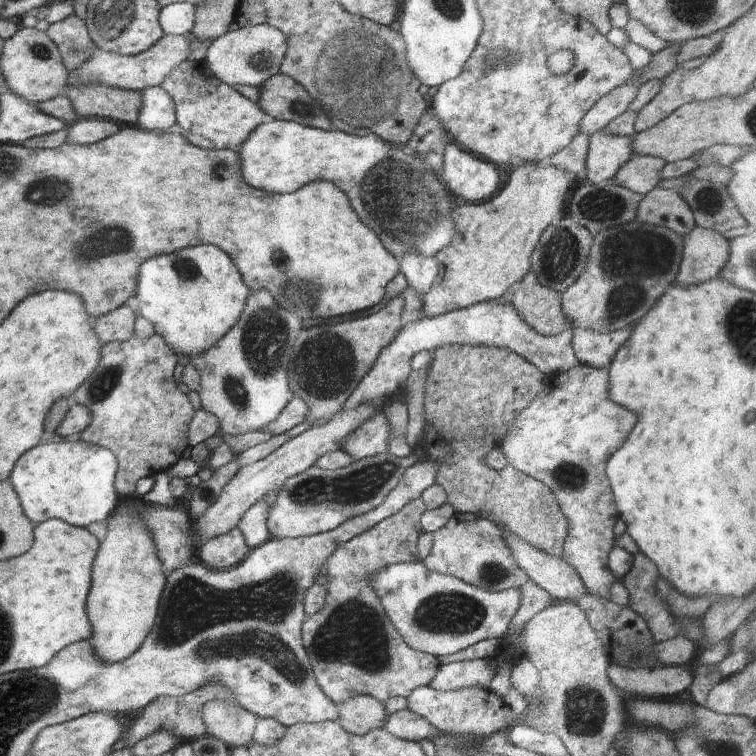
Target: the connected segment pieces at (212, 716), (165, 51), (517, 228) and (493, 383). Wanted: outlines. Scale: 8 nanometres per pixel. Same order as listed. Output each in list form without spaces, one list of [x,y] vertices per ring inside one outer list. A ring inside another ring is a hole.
[[[212,701],[204,705],[202,714],[208,735],[222,739],[230,748],[252,744],[258,717],[240,703]]]
[[[165,33],[158,42],[155,42],[148,50],[138,53],[137,55],[121,55],[118,53],[104,51],[98,49],[97,52],[87,60],[80,69],[69,72],[69,82],[79,81],[94,81],[95,83],[102,83],[109,87],[116,87],[119,89],[126,89],[131,91],[143,91],[146,87],[160,87],[166,76],[170,74],[181,62],[188,60],[192,48],[192,42],[188,41],[184,35],[178,36],[170,33]]]
[[[548,160],[544,162],[536,161],[524,161],[518,162],[512,166],[512,172],[506,181],[506,185],[496,196],[483,203],[479,204],[468,204],[455,208],[450,212],[452,218],[455,222],[455,233],[453,238],[450,241],[448,246],[445,246],[440,252],[437,252],[434,258],[437,260],[438,272],[437,277],[434,279],[434,284],[432,284],[431,289],[421,298],[423,301],[423,309],[426,309],[428,317],[435,317],[446,312],[450,312],[456,309],[463,309],[464,307],[469,307],[470,305],[478,304],[484,301],[498,301],[506,292],[513,290],[514,287],[524,278],[524,275],[531,270],[531,254],[534,250],[534,247],[538,244],[540,235],[545,231],[547,226],[550,226],[555,220],[560,219],[561,217],[571,217],[570,210],[570,199],[573,196],[573,193],[578,189],[582,184],[586,183],[587,180],[576,178],[572,173],[563,171],[562,169],[556,168],[549,164]]]
[[[444,345],[435,348],[431,358],[432,366],[425,382],[423,417],[425,425],[421,439],[412,453],[419,456],[417,463],[439,462],[435,483],[447,494],[448,500],[458,513],[474,513],[489,517],[506,533],[519,537],[535,546],[539,551],[561,557],[564,538],[568,532],[567,518],[562,514],[554,493],[539,480],[525,475],[508,465],[503,469],[490,468],[484,458],[499,446],[504,436],[511,431],[517,416],[542,392],[545,374],[519,354],[506,347],[472,345]]]

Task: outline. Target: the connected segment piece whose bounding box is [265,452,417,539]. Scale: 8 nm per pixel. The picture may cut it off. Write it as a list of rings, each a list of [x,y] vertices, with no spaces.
[[[386,452],[356,459],[341,469],[321,469],[312,465],[283,482],[269,506],[266,528],[274,539],[305,537],[332,530],[349,518],[376,508],[402,476],[409,474],[406,466],[414,462],[417,461],[412,456],[396,458]]]

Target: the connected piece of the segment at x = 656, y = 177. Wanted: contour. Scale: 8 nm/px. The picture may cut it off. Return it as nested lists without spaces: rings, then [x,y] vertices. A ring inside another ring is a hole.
[[[634,152],[618,169],[613,182],[636,194],[648,194],[662,180],[661,170],[665,164],[664,159]]]

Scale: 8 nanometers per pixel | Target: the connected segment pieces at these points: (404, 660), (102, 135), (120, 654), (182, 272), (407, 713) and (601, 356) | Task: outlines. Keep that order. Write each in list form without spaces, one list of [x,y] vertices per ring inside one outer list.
[[[421,497],[407,502],[392,516],[387,516],[370,530],[341,544],[325,564],[326,572],[328,572],[322,578],[322,582],[327,588],[325,605],[316,614],[305,617],[301,626],[301,637],[316,682],[336,706],[340,706],[354,695],[373,696],[383,705],[394,697],[406,699],[415,688],[429,685],[439,669],[440,662],[437,657],[430,653],[414,650],[400,636],[388,618],[377,590],[372,586],[373,578],[386,567],[419,560],[417,542],[421,532],[420,520],[425,509]]]
[[[80,118],[70,125],[67,142],[81,145],[94,144],[112,136],[122,128],[122,124],[108,119]]]
[[[140,498],[134,501],[134,503],[124,503],[109,514],[106,538],[99,544],[91,568],[91,587],[86,601],[86,614],[93,628],[90,642],[95,651],[107,661],[124,660],[140,648],[140,644],[150,632],[158,616],[157,610],[166,580],[152,533],[139,517],[143,506],[148,504]]]
[[[198,246],[174,251],[171,255],[160,255],[146,260],[139,268],[137,313],[142,315],[152,326],[156,334],[175,352],[180,362],[186,357],[201,355],[213,346],[236,324],[243,313],[245,302],[251,290],[244,284],[242,275],[232,264],[232,260],[216,246]]]
[[[408,708],[389,715],[384,728],[395,737],[417,743],[424,738],[432,741],[435,737],[440,736],[439,730],[432,726],[426,718]]]
[[[634,324],[611,333],[574,328],[572,346],[580,364],[608,369],[618,349],[630,336]]]

